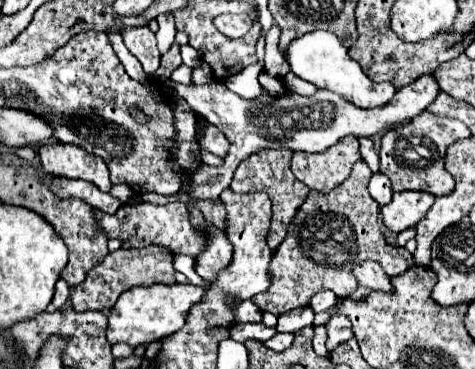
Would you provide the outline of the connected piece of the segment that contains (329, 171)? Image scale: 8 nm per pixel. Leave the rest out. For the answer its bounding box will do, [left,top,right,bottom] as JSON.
[290,139,360,193]

